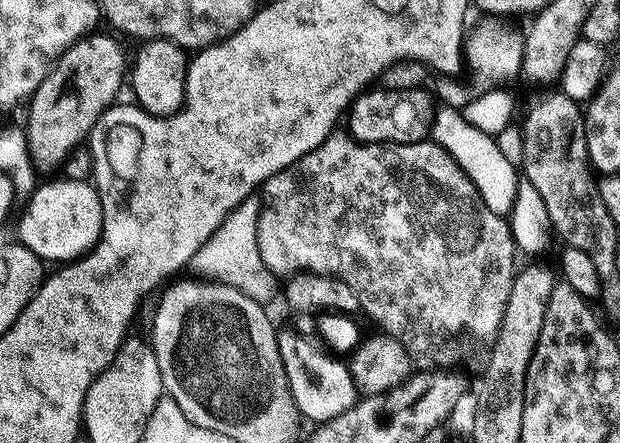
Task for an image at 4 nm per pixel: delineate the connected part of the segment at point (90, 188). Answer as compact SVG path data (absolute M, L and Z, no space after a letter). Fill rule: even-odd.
M61 177L41 186L37 185L18 224L17 239L28 246L43 261L66 264L79 259L96 245L103 226L102 206L93 183ZM50 218L59 220L60 228L54 228Z

